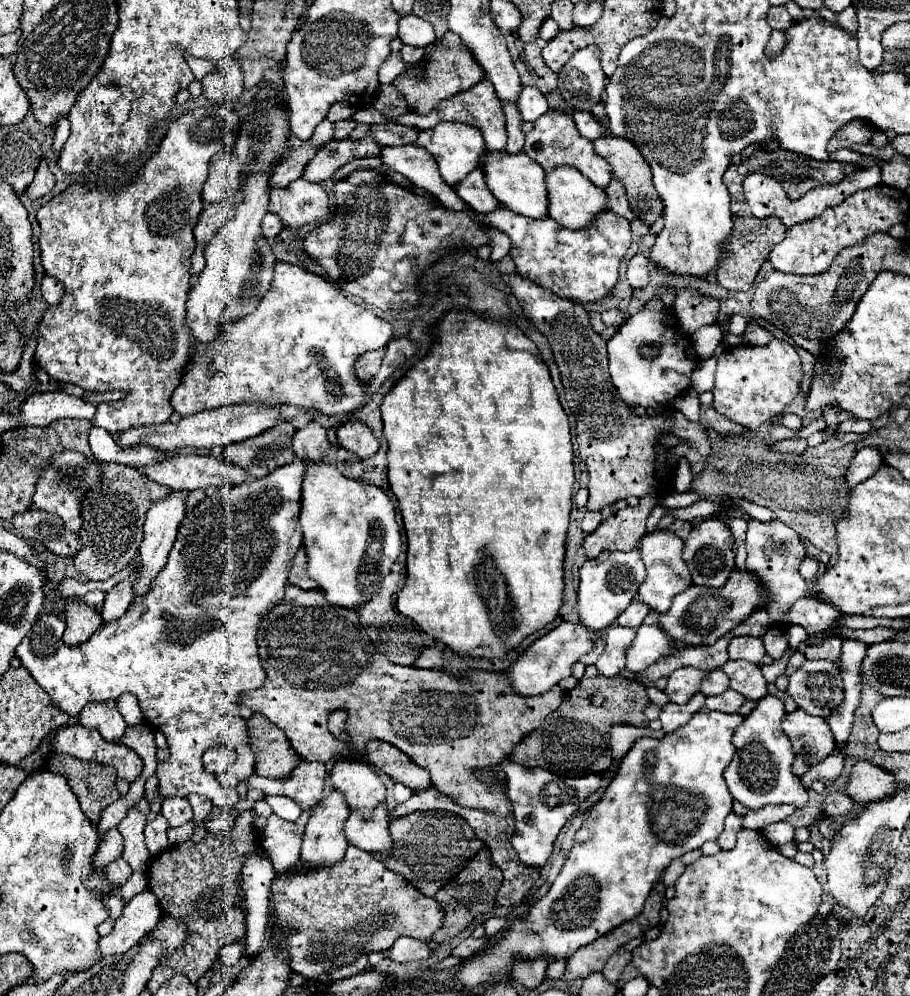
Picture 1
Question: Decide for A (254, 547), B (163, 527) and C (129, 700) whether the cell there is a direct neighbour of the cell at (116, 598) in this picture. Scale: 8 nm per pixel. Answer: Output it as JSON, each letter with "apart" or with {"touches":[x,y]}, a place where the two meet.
{"A":{"touches":[121,614]},"B":{"touches":[135,580]},"C":"apart"}

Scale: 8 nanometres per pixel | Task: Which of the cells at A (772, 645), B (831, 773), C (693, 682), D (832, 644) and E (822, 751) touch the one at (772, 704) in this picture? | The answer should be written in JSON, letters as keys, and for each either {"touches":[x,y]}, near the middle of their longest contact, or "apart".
{"A":"apart","B":{"touches":[802,785]},"C":"apart","D":"apart","E":{"touches":[791,748]}}

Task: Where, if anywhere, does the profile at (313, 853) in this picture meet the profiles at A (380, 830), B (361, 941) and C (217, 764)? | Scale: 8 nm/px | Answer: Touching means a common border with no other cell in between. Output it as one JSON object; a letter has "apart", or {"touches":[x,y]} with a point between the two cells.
{"A":{"touches":[344,828]},"B":{"touches":[325,865]},"C":"apart"}

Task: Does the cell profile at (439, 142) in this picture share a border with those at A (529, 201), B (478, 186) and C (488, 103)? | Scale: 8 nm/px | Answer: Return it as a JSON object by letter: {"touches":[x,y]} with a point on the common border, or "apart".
{"A":{"touches":[479,158]},"B":{"touches":[465,175]},"C":{"touches":[461,122]}}

